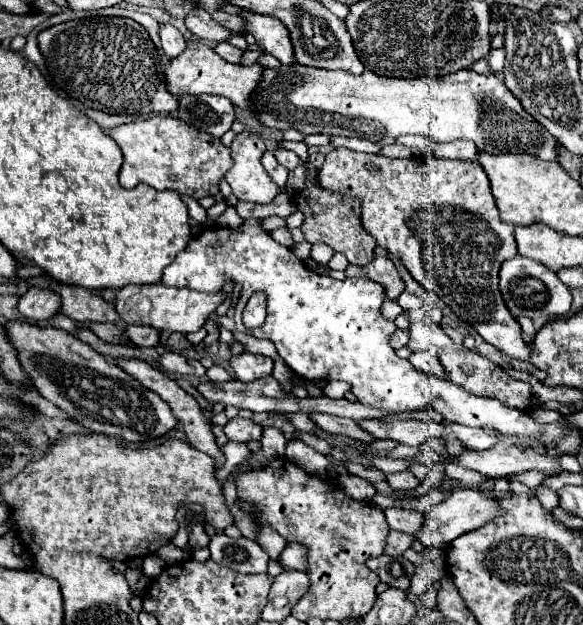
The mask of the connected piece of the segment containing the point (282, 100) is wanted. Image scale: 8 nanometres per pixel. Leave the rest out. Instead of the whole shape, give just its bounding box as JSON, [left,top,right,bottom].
[250,63,558,161]

